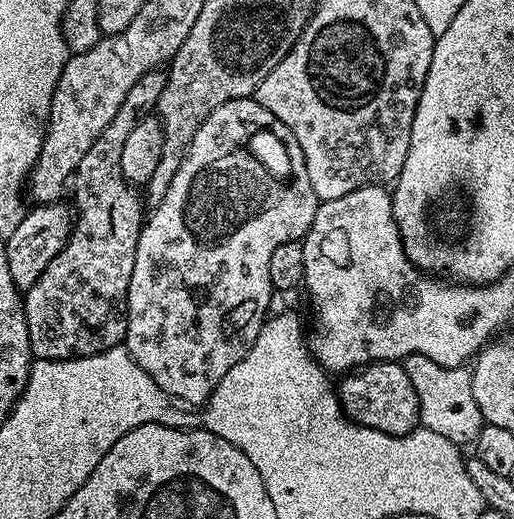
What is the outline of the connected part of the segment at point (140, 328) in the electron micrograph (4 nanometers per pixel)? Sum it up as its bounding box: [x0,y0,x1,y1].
[125,97,305,404]

